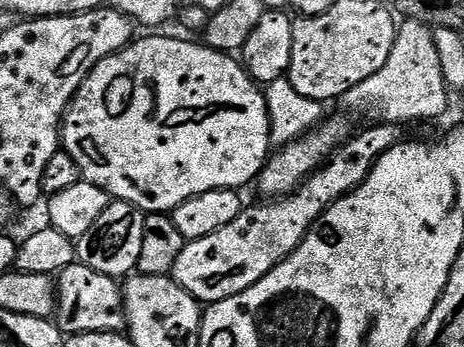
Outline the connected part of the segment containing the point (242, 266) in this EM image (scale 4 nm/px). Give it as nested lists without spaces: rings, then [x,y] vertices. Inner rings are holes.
[[[378,122],[369,125],[358,139],[350,138],[321,170],[308,176],[292,195],[265,201],[262,207],[246,206],[239,217],[235,217],[231,225],[223,225],[219,233],[188,240],[183,253],[179,253],[175,261],[171,278],[205,305],[243,293],[267,277],[275,265],[282,263],[301,244],[305,234],[332,203],[363,185],[377,159],[395,145],[406,142],[405,131],[406,128],[400,123]]]

